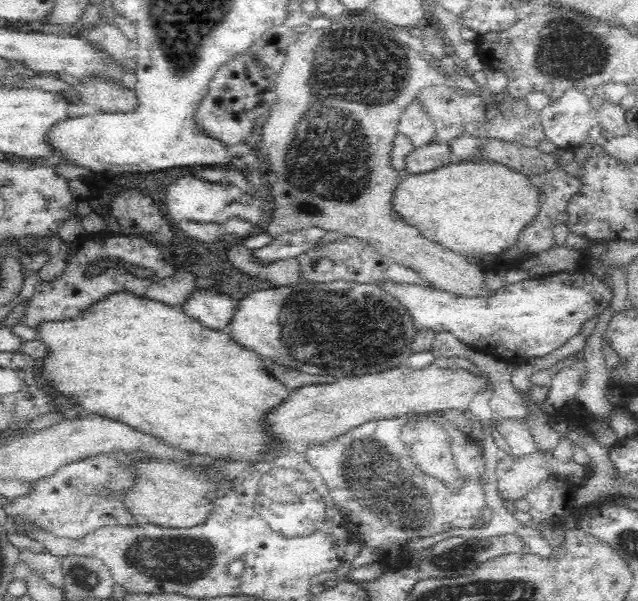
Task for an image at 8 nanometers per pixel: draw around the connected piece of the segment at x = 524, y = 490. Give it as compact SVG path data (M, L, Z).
M538 453L520 459L501 455L495 468L500 501L512 510L514 501L524 498L540 484L548 475L548 469L556 470L557 463L554 458L544 458Z

